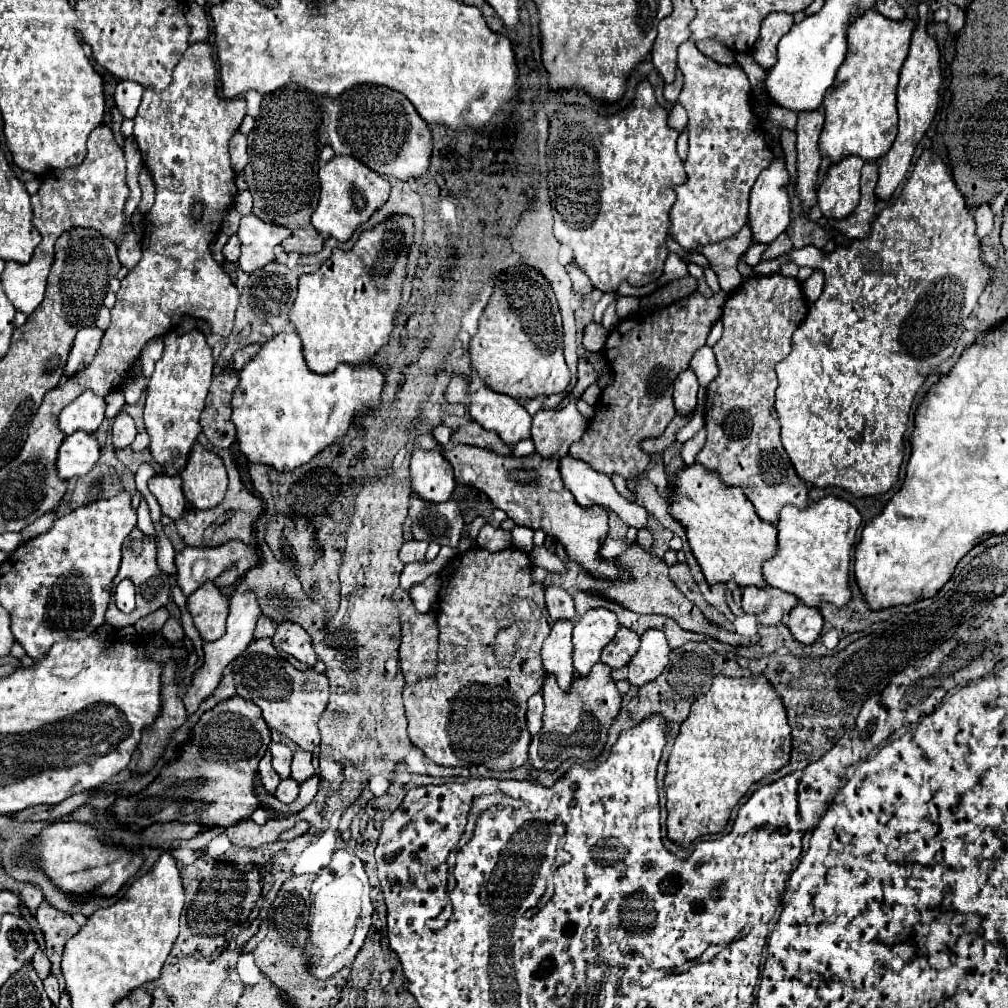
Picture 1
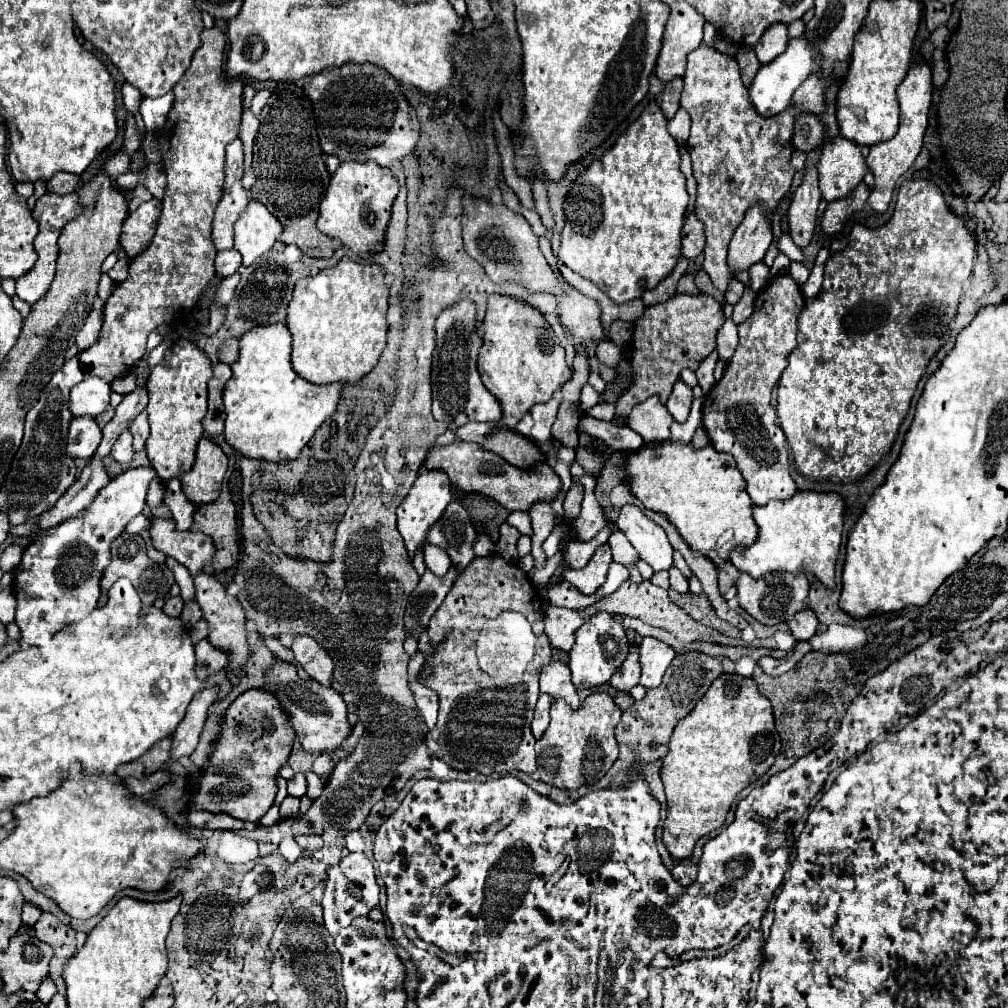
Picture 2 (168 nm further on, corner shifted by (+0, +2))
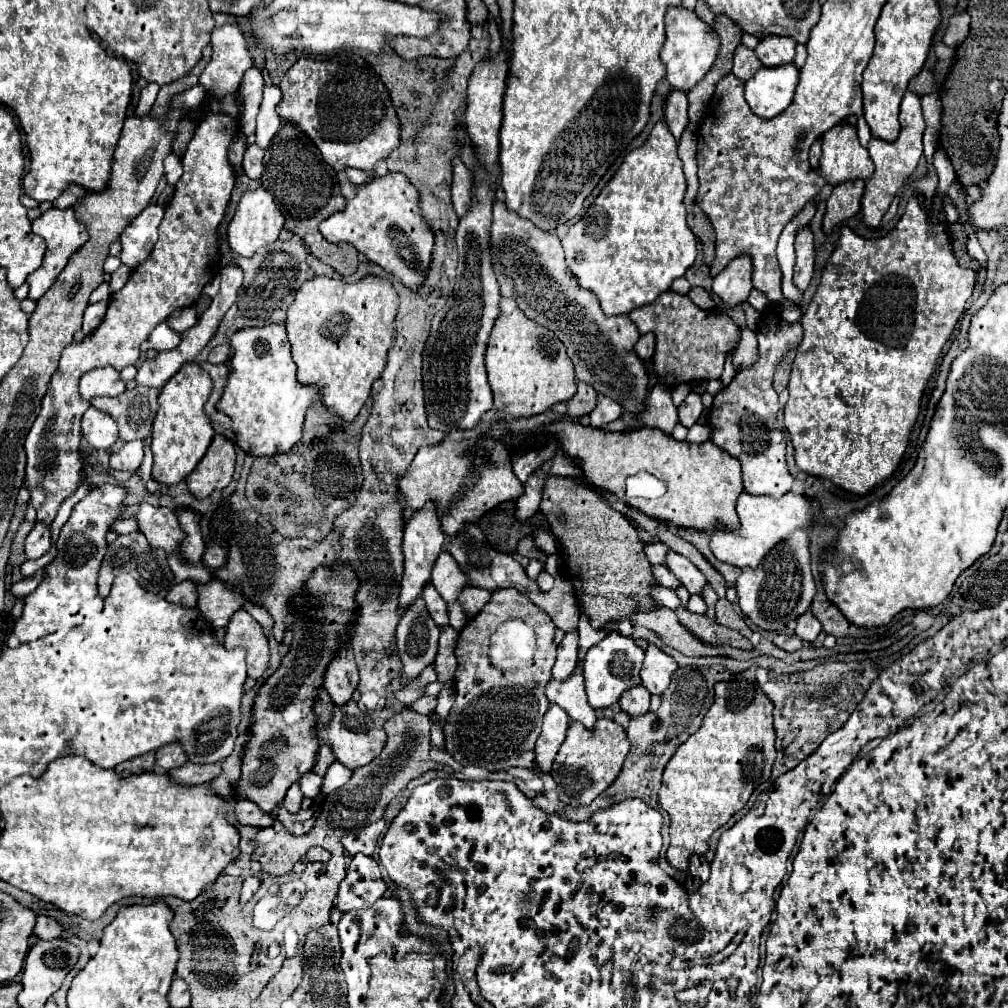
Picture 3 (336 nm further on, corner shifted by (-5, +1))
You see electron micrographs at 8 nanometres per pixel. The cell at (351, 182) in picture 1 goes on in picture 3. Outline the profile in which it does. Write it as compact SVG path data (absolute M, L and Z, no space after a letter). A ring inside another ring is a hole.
M400 172L372 176L368 182L360 184L352 198L348 198L346 208L320 224L320 232L328 242L352 244L370 262L390 272L412 290L420 288L434 246L434 236L418 212L418 192Z

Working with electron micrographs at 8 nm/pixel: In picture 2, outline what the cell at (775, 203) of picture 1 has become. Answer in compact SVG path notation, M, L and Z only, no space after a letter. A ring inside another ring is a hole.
M759 205L751 207L729 243L727 265L731 275L735 277L739 271L749 269L753 263L759 263L765 257L771 241L771 217L765 215Z

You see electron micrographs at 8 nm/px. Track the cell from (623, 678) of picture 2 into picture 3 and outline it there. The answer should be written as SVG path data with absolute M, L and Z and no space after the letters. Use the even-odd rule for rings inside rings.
M642 684L640 686L634 686L634 688L626 690L620 696L620 706L630 716L644 714L644 712L648 712L648 706L650 706L650 694L648 694L648 690Z

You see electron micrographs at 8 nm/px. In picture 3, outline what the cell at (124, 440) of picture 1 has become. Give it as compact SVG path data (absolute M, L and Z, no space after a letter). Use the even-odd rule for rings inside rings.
M128 442L118 452L110 454L110 468L116 472L138 472L142 462L142 444L140 442Z

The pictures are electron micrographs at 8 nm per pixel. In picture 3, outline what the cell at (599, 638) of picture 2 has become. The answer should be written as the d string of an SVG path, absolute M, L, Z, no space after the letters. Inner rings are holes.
M612 630L594 644L584 658L584 682L586 682L586 694L592 708L608 708L614 702L618 702L620 694L636 684L640 684L640 662L644 660L644 650L628 636L622 636L620 632Z

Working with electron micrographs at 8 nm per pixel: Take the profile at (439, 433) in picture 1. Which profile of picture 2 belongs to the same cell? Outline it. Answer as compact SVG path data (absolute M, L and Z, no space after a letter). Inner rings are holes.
M491 295L483 325L485 335L479 349L479 373L483 385L499 399L503 417L495 425L469 422L457 431L459 439L477 444L493 429L513 429L535 403L547 403L551 395L571 379L571 369L565 363L565 349L551 325L531 305L513 301L505 295Z

